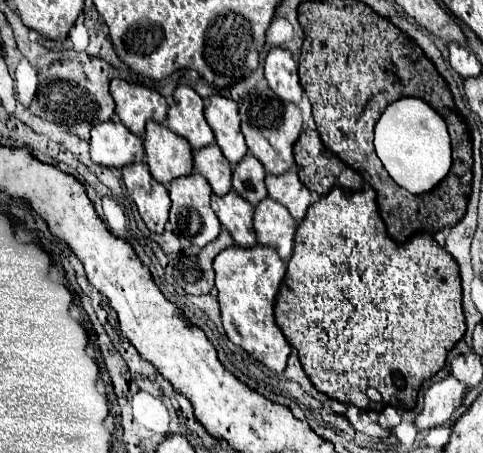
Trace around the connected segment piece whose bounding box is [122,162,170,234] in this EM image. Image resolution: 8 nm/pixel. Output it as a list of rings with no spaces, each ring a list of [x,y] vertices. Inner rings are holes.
[[[144,162],[124,166],[122,180],[130,198],[138,206],[138,212],[148,230],[162,234],[170,212],[170,198],[166,188],[150,176],[148,166]]]

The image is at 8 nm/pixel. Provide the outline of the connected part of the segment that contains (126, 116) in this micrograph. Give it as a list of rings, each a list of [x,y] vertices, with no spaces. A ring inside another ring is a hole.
[[[114,78],[110,84],[110,94],[116,102],[116,114],[120,122],[136,136],[144,136],[144,124],[148,120],[156,122],[166,120],[168,112],[166,100],[146,86]]]

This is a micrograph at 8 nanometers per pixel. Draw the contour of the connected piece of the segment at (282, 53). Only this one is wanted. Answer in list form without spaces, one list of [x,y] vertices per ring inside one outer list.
[[[272,48],[264,60],[264,74],[272,92],[276,92],[282,100],[298,104],[304,90],[298,78],[298,64],[294,62],[290,50]]]

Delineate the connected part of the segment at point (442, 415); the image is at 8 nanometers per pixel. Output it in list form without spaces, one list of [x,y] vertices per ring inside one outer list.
[[[452,376],[432,384],[424,392],[424,408],[414,418],[414,426],[418,432],[426,432],[434,426],[446,424],[452,416],[452,412],[462,404],[464,398],[464,384],[454,380]]]

